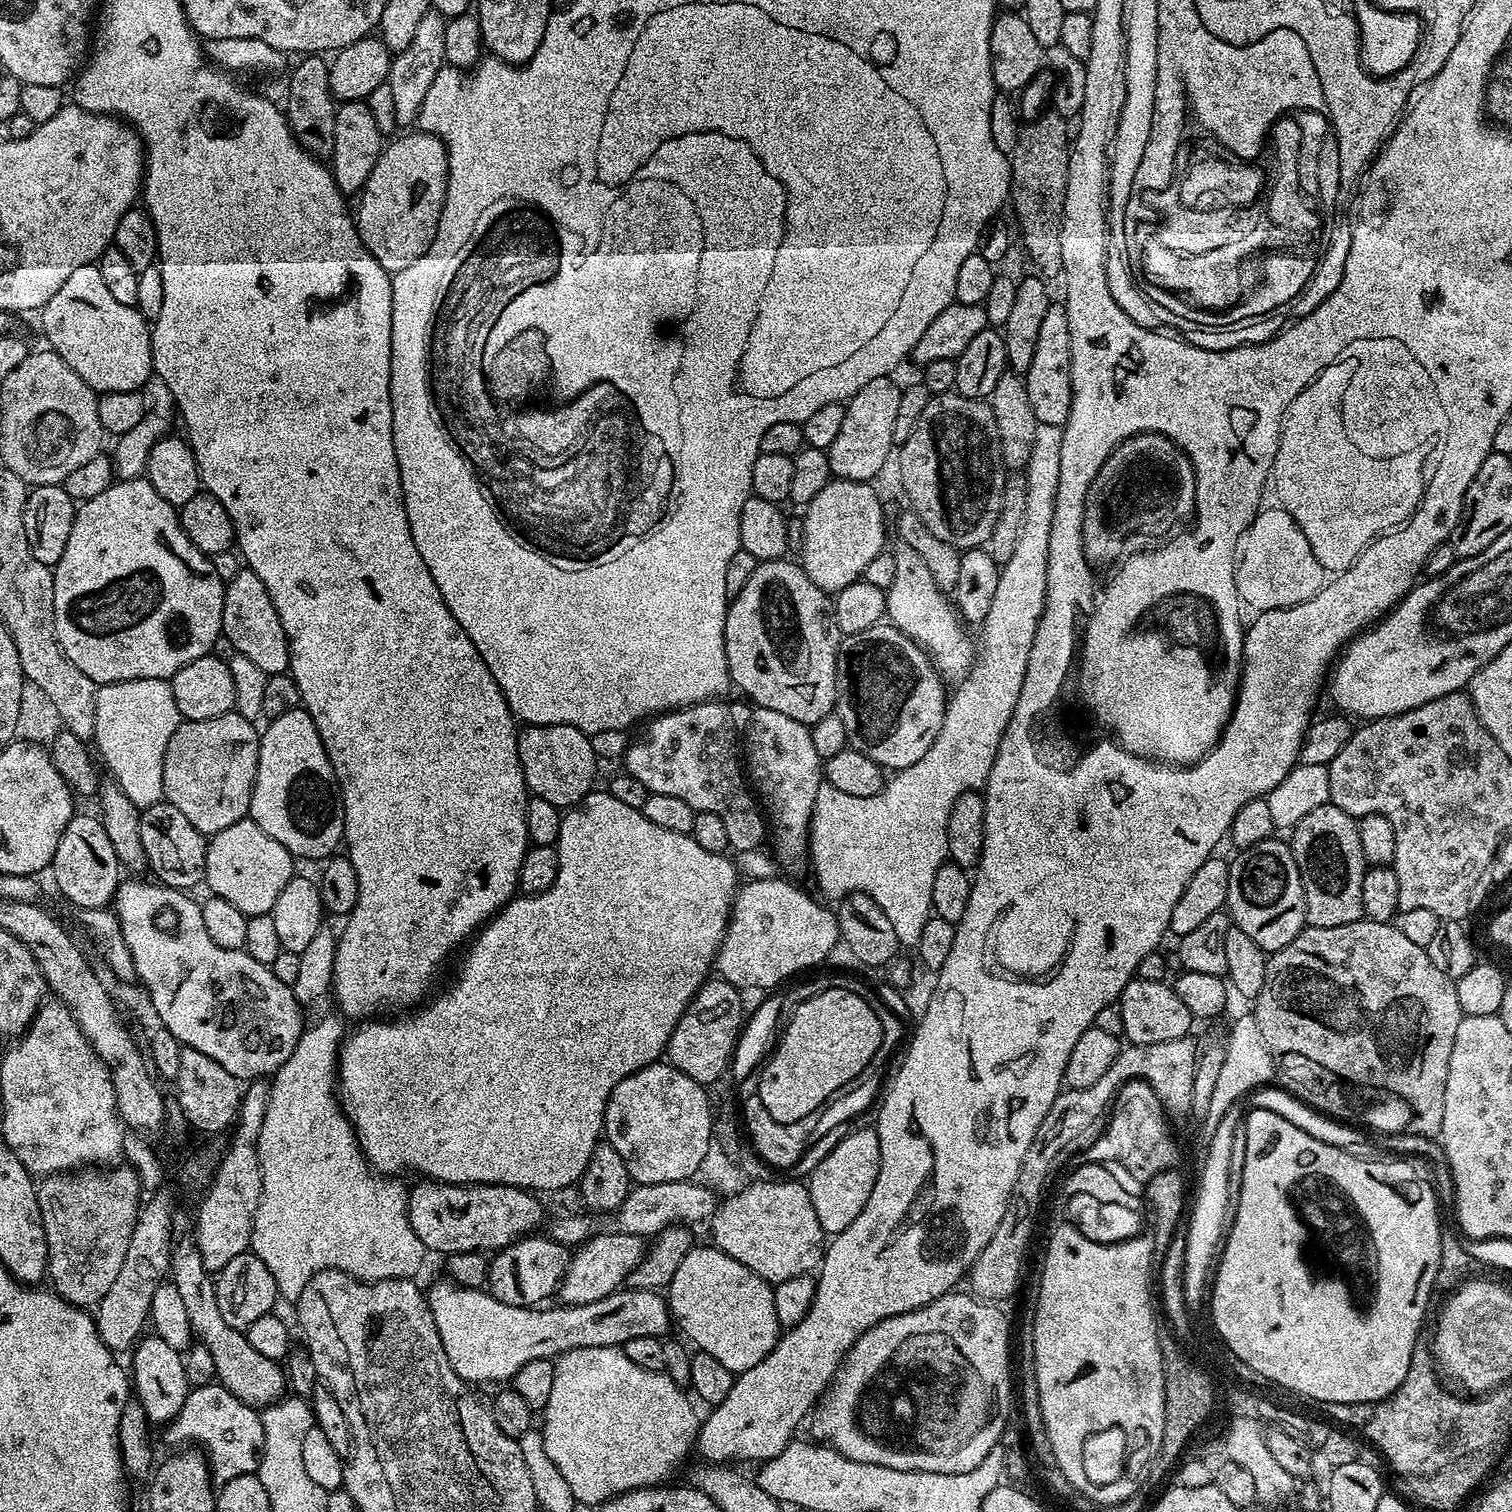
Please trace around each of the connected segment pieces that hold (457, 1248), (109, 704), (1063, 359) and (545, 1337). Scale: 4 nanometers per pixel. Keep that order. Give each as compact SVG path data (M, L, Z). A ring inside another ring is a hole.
M429 1179L423 1183L414 1185L407 1193L408 1217L414 1234L422 1238L429 1253L499 1250L535 1233L539 1229L536 1227L545 1223L541 1197L526 1188L505 1184L441 1184Z
M142 678L141 680L123 680L122 682L118 682L117 684L101 684L99 687L96 689L96 713L94 714L94 730L92 731L92 740L94 741L94 748L96 744L95 751L98 753L100 751L100 756L102 759L104 759L104 764L106 767L108 767L108 772L111 777L111 779L115 782L116 785L120 787L120 789L123 790L123 792L126 794L126 798L130 798L130 802L134 802L134 806L138 809L146 809L149 808L150 806L154 806L155 804L161 803L161 801L164 800L164 787L162 786L162 762L164 761L164 755L166 754L166 746L170 742L170 738L174 734L174 730L176 729L177 726L182 722L182 717L181 714L178 710L178 706L175 705L174 702L174 694L171 692L171 686L169 681L166 680L155 680L154 678Z
M1049 303L1046 319L1038 329L1038 342L1034 346L1034 358L1030 370L1023 373L1026 398L1030 398L1030 410L1034 410L1037 424L1063 428L1070 414L1072 383L1070 382L1070 326L1063 303Z
M442 1278L432 1289L427 1289L426 1295L434 1326L438 1326L438 1338L442 1338L442 1350L446 1350L450 1366L454 1366L454 1374L458 1374L469 1385L477 1386L476 1384L492 1384L495 1380L511 1381L518 1370L526 1366L526 1362L559 1358L575 1348L614 1348L630 1342L630 1338L663 1337L668 1328L668 1320L670 1324L667 1299L659 1291L642 1290L638 1286L628 1287L621 1287L598 1302L555 1306L556 1308L506 1306L506 1302L498 1302L498 1298L494 1298L487 1290L464 1288L448 1278Z

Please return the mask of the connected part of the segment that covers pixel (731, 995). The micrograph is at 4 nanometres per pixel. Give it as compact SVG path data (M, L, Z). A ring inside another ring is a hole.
M709 978L688 1007L684 1009L678 1026L670 1034L670 1042L666 1049L667 1063L672 1064L682 1074L694 1078L694 1082L711 1086L729 1071L732 1053L737 1046L741 1027L746 1020L746 1010L740 1001L741 989L735 988L729 980Z

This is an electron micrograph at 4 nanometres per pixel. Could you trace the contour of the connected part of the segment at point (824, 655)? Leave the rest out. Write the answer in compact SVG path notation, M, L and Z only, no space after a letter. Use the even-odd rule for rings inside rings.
M795 559L766 560L757 563L746 586L731 597L726 614L726 662L728 678L749 696L755 707L778 710L794 722L814 725L836 707L836 659L841 635L834 618L833 601L804 573Z

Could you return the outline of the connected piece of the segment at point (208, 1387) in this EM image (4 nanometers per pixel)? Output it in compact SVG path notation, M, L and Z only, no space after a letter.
M219 1382L200 1384L189 1391L182 1410L167 1425L168 1440L174 1446L184 1446L188 1439L199 1446L212 1471L213 1481L217 1485L230 1482L242 1474L253 1474L259 1469L260 1455L264 1453L264 1427L260 1421L260 1412L246 1402L234 1398Z

